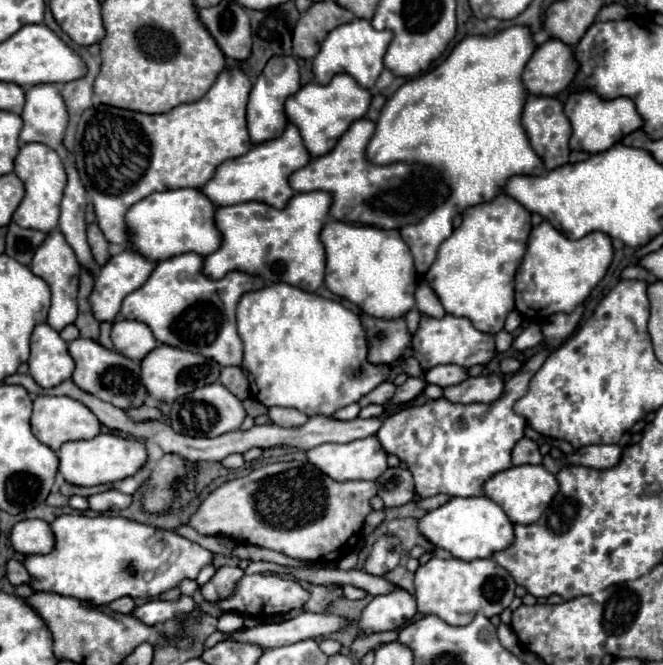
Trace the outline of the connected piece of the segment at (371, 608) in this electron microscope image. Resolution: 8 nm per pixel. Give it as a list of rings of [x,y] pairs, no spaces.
[[[396,586],[392,592],[372,598],[362,612],[360,630],[368,634],[398,630],[406,626],[416,612],[416,598],[408,590]]]

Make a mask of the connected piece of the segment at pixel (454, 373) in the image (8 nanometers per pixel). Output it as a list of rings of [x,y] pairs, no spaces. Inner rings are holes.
[[[446,364],[446,366],[436,366],[426,372],[426,382],[428,384],[438,384],[438,386],[452,386],[460,384],[462,380],[468,378],[468,370],[460,368],[456,364]]]

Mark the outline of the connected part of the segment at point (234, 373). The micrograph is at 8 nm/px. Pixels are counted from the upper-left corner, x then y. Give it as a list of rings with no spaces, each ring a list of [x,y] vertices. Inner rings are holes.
[[[226,366],[226,368],[222,368],[222,372],[220,372],[220,382],[222,382],[234,396],[238,396],[240,400],[244,400],[244,398],[250,396],[250,392],[248,392],[248,380],[246,380],[242,368],[238,368],[238,366]]]

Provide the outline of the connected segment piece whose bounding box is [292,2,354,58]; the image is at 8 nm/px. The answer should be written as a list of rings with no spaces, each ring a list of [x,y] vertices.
[[[314,2],[298,20],[294,28],[292,52],[300,58],[314,58],[320,44],[340,24],[354,20],[354,14],[340,8],[336,2]]]

